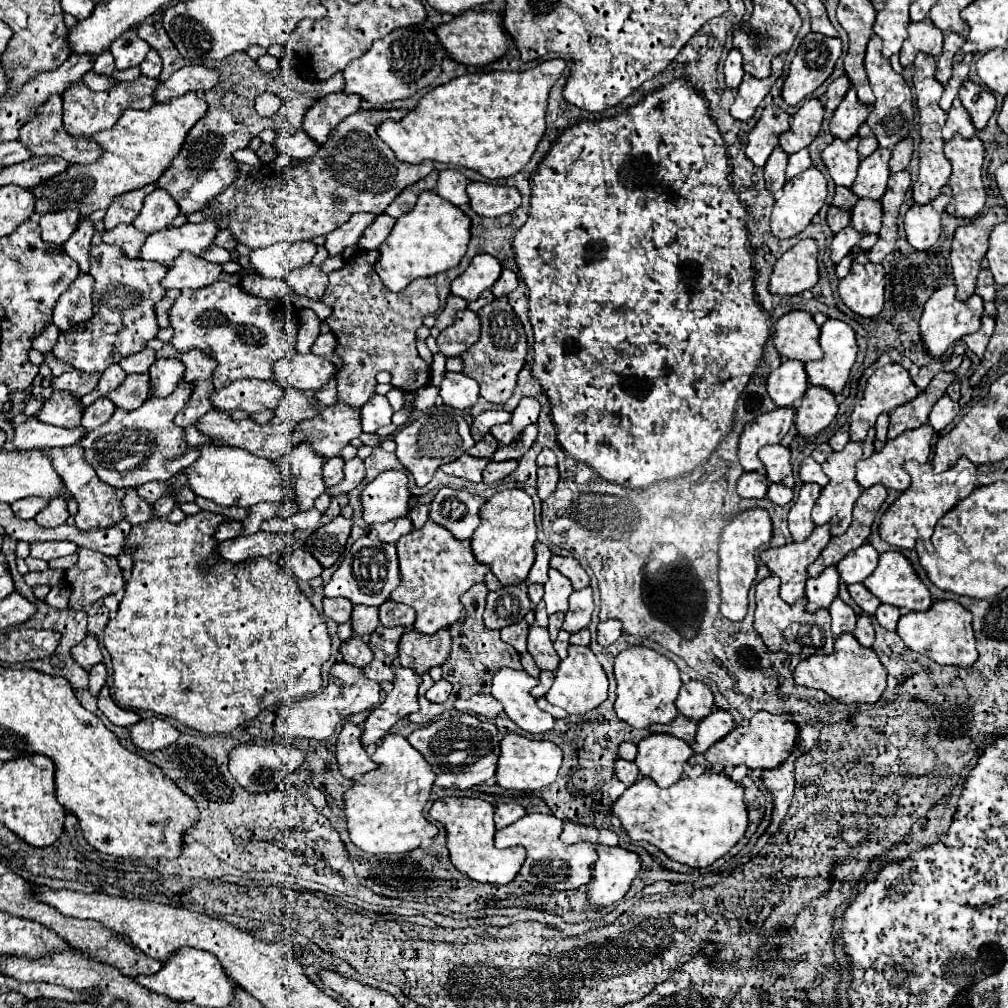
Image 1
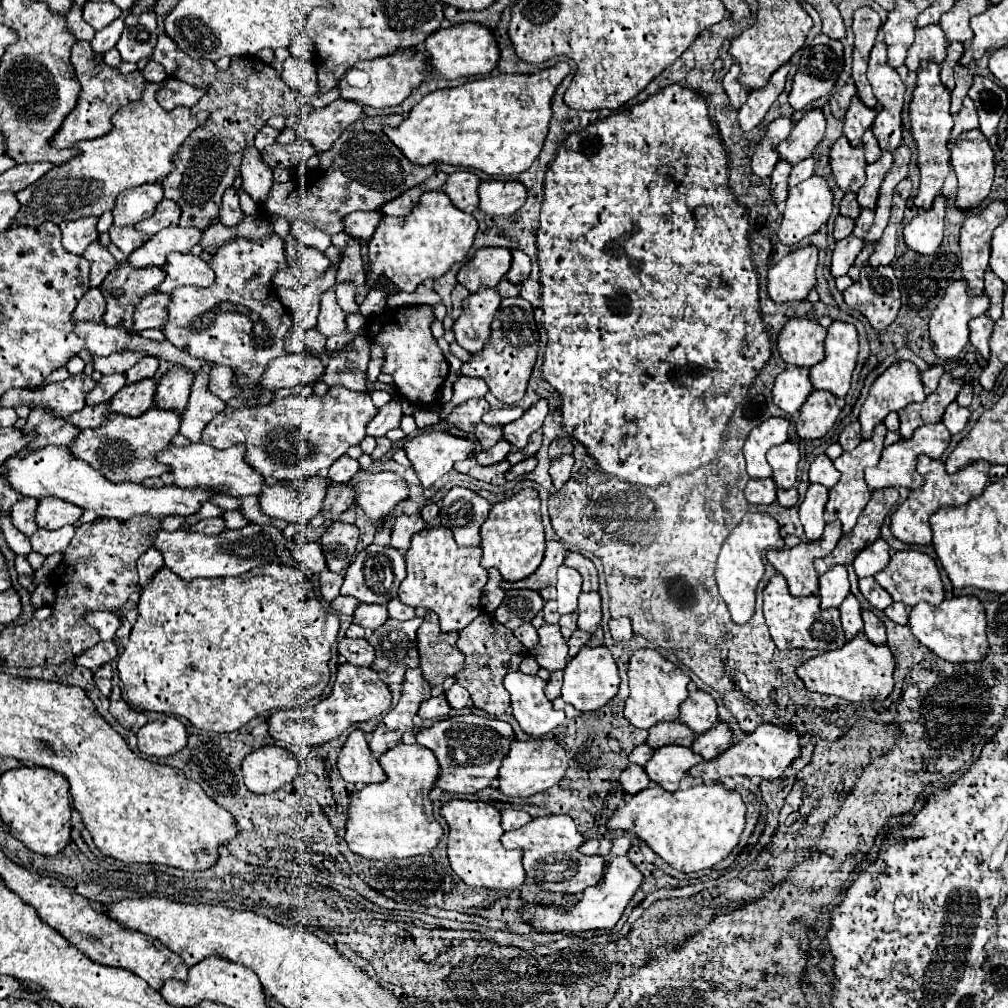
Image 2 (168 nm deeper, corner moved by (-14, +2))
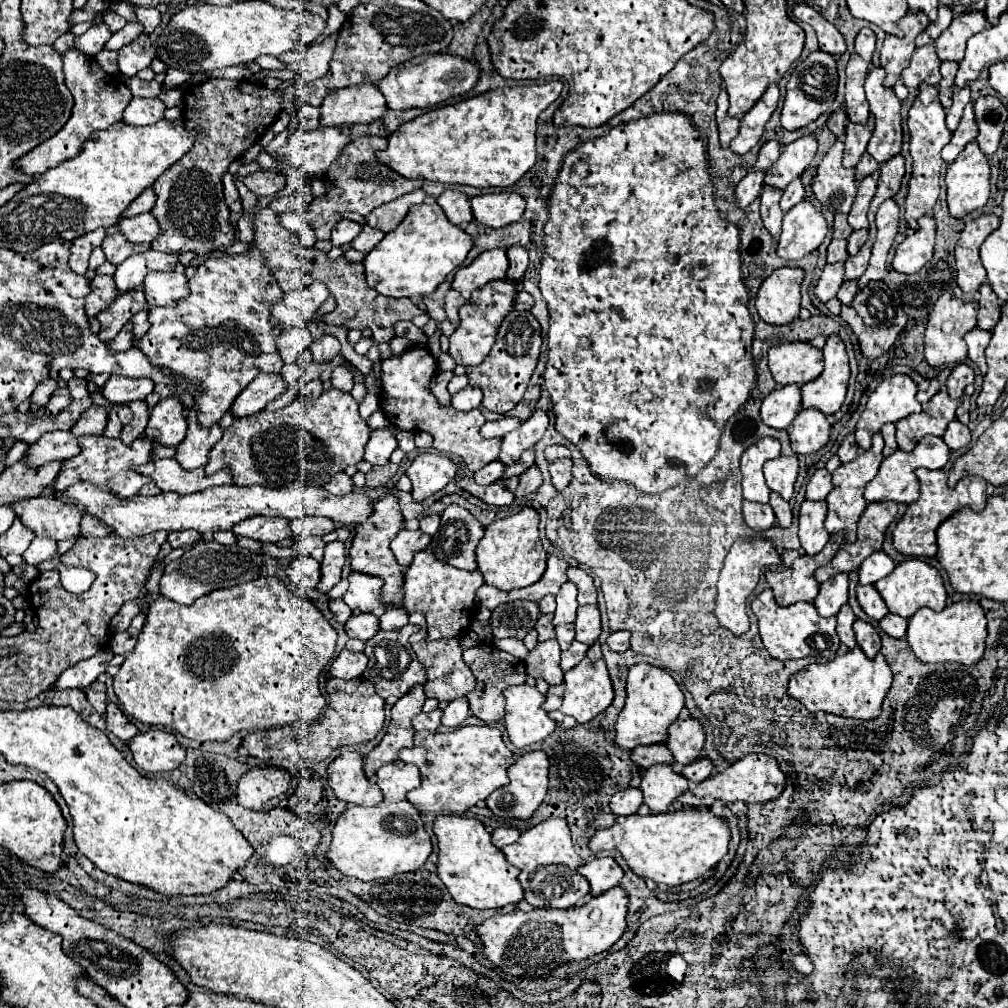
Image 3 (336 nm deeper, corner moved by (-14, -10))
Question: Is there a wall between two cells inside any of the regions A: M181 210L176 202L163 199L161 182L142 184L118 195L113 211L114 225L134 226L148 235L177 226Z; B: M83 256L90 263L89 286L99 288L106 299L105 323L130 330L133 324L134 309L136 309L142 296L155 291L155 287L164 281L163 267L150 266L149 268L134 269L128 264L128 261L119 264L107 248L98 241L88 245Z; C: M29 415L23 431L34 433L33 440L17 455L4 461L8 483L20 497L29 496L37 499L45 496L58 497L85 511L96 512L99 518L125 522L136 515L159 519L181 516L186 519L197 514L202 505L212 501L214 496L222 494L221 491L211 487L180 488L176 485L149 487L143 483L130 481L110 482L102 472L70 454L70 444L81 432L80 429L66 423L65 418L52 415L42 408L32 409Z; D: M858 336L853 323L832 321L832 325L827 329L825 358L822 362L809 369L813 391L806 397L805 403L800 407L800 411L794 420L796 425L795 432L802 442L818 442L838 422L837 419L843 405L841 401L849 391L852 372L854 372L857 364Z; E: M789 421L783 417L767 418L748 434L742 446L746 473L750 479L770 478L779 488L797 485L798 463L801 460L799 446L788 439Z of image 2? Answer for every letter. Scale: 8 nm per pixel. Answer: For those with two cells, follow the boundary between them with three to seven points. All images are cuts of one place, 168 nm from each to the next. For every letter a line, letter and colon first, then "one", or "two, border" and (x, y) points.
A: two, border (163, 199), (151, 215), (133, 225)
B: two, border (119, 264), (103, 278), (99, 287)
C: two, border (68, 447), (51, 444), (30, 451), (24, 456), (16, 455)
D: two, border (813, 391), (815, 389), (823, 389), (841, 400)
E: two, border (788, 441), (774, 445), (765, 453), (765, 459), (771, 476)

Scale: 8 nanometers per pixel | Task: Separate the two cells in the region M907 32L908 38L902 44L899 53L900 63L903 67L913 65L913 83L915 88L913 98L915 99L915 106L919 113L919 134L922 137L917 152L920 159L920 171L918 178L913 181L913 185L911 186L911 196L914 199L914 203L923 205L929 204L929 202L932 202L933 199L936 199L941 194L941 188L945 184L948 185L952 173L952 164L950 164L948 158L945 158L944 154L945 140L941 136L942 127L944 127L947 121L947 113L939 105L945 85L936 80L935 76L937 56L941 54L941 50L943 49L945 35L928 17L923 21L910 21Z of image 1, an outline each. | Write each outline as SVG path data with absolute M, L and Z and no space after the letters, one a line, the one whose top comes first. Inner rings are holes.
M926 17L923 21L913 22L907 29L908 38L900 49L900 63L903 67L913 65L916 55L925 53L937 57L943 49L945 35L932 20Z
M919 53L913 62L913 83L915 88L913 98L919 113L919 134L922 137L922 141L917 152L920 159L920 171L918 178L913 181L911 186L911 196L914 199L914 203L922 205L929 204L929 202L932 202L933 199L936 199L941 194L941 188L945 184L948 185L952 173L952 164L950 164L948 158L945 158L944 154L945 140L941 136L942 127L944 127L947 121L947 113L939 105L945 85L936 80L936 67L937 57L930 54Z

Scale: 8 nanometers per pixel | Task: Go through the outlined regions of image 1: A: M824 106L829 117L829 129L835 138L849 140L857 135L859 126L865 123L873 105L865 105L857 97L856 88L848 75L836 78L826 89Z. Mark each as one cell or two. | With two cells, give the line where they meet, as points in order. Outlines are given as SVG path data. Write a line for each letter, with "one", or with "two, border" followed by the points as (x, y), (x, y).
A: two, border (851, 85), (840, 101), (830, 117)

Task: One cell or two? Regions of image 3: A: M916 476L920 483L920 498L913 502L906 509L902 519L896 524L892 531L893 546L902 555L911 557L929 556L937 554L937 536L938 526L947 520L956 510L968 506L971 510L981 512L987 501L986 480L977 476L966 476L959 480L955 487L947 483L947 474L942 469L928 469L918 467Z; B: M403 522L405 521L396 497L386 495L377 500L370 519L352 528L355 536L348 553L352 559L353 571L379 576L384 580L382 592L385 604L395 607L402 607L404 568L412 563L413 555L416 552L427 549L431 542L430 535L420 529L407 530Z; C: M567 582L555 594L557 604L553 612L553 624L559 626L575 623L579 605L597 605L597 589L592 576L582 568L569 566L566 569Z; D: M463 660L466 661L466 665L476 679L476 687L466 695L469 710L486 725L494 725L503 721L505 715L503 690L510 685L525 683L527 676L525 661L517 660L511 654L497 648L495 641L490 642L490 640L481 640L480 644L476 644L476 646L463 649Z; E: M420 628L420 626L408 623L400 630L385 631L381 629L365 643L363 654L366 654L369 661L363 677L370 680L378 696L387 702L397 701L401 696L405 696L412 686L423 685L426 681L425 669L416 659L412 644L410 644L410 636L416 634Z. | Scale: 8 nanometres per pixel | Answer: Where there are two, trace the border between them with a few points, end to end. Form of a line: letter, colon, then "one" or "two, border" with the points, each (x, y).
A: one
B: two, border (404, 528), (389, 543), (394, 558), (403, 568)
C: two, border (568, 581), (571, 581), (576, 586), (576, 601), (578, 605)
D: one
E: one

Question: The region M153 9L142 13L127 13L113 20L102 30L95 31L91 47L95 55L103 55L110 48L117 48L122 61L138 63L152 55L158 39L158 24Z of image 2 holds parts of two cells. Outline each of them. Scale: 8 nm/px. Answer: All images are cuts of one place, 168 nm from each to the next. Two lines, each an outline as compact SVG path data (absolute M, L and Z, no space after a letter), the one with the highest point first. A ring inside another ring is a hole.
M147 9L142 13L127 13L124 16L125 28L115 46L122 61L138 63L141 58L152 55L159 36L154 13L153 9Z
M121 17L113 20L102 30L95 31L94 39L91 40L91 47L95 55L103 55L109 52L110 48L114 48L120 39L123 28L125 28L125 19Z

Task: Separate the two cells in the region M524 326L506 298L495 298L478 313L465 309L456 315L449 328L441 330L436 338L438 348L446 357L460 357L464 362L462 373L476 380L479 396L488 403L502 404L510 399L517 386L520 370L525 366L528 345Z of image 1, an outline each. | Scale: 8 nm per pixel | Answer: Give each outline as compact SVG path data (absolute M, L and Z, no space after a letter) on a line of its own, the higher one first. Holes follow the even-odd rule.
M495 298L484 305L477 314L481 325L480 338L461 355L464 362L462 373L476 380L479 396L488 403L502 404L514 393L518 374L525 366L528 350L526 332L513 306L506 298Z
M465 309L456 315L449 328L441 330L436 338L438 348L446 357L460 357L480 338L481 325L476 312Z

